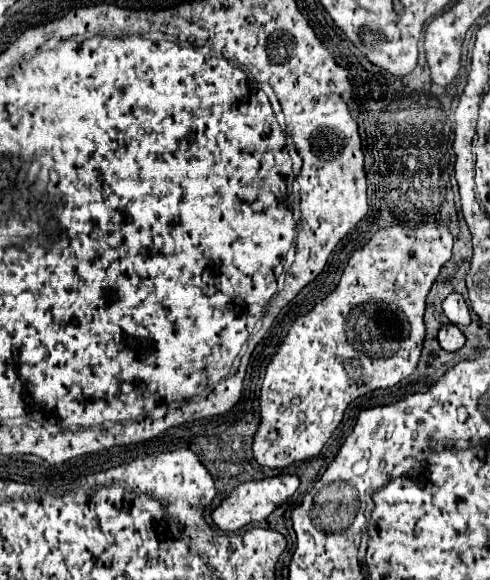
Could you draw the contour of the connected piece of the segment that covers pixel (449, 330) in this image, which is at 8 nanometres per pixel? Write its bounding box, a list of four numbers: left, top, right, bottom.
[437,324,465,352]

